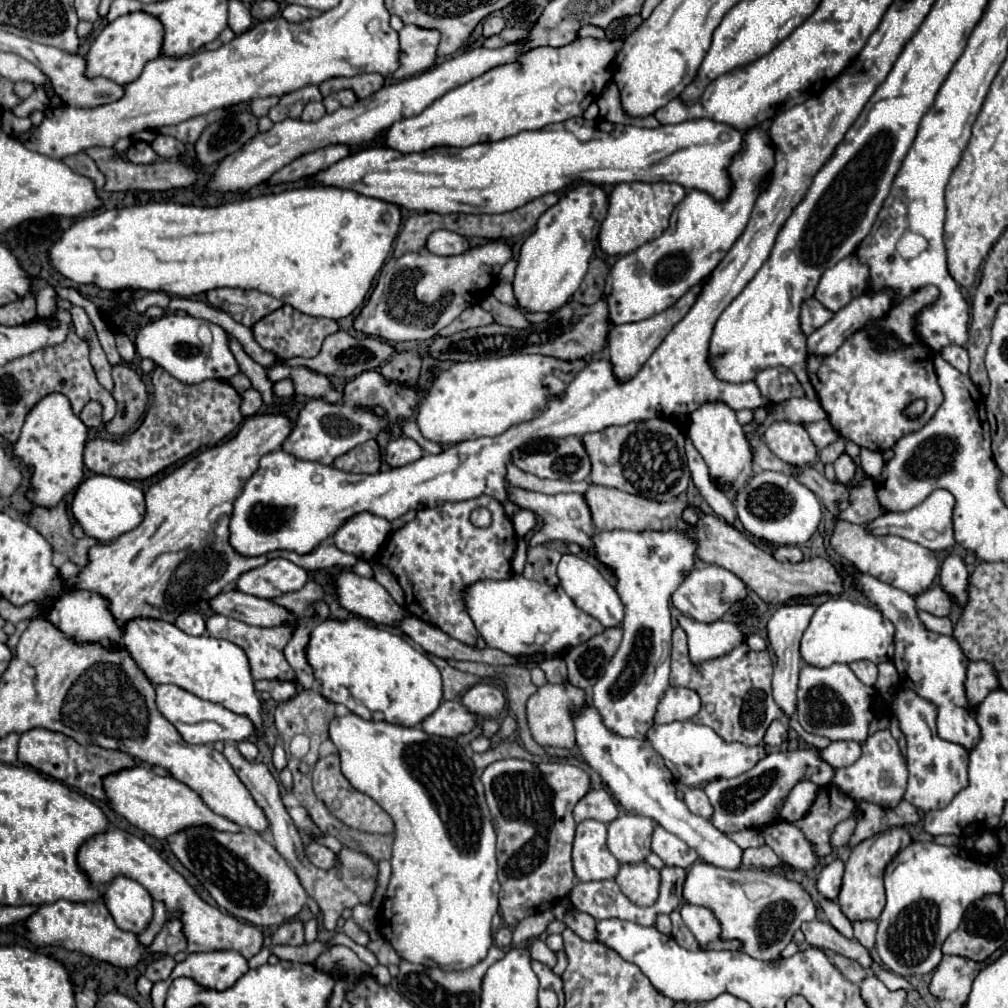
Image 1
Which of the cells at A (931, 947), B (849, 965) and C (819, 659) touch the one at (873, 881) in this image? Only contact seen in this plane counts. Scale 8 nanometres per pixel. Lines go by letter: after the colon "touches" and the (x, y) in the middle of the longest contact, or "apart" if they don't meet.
A: touches (883, 879)
B: apart
C: apart

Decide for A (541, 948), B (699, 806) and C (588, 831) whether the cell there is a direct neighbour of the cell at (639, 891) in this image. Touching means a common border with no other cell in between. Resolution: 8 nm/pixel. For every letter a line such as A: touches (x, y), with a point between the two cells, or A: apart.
A: apart
B: apart
C: touches (618, 871)

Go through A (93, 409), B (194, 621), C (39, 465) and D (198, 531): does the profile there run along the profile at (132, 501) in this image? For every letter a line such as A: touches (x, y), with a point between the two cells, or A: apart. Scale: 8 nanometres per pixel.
A: apart
B: apart
C: touches (79, 484)
D: touches (132, 528)

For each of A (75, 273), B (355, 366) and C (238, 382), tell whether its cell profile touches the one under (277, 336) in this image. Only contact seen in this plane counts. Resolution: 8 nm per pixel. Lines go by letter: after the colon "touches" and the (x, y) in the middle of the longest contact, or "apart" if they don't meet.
A: touches (310, 315)
B: touches (322, 346)
C: apart

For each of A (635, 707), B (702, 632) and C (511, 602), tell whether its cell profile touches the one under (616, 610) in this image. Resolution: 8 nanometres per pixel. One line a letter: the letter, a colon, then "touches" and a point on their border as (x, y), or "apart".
A: touches (621, 602)
B: apart
C: touches (579, 607)

